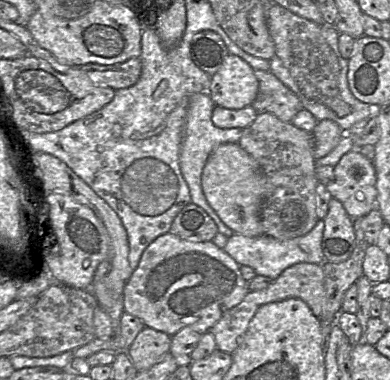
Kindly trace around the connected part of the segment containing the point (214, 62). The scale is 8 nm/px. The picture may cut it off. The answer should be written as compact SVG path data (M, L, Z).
M199 31L190 42L190 57L193 63L210 76L220 69L228 55L224 41L214 31Z

